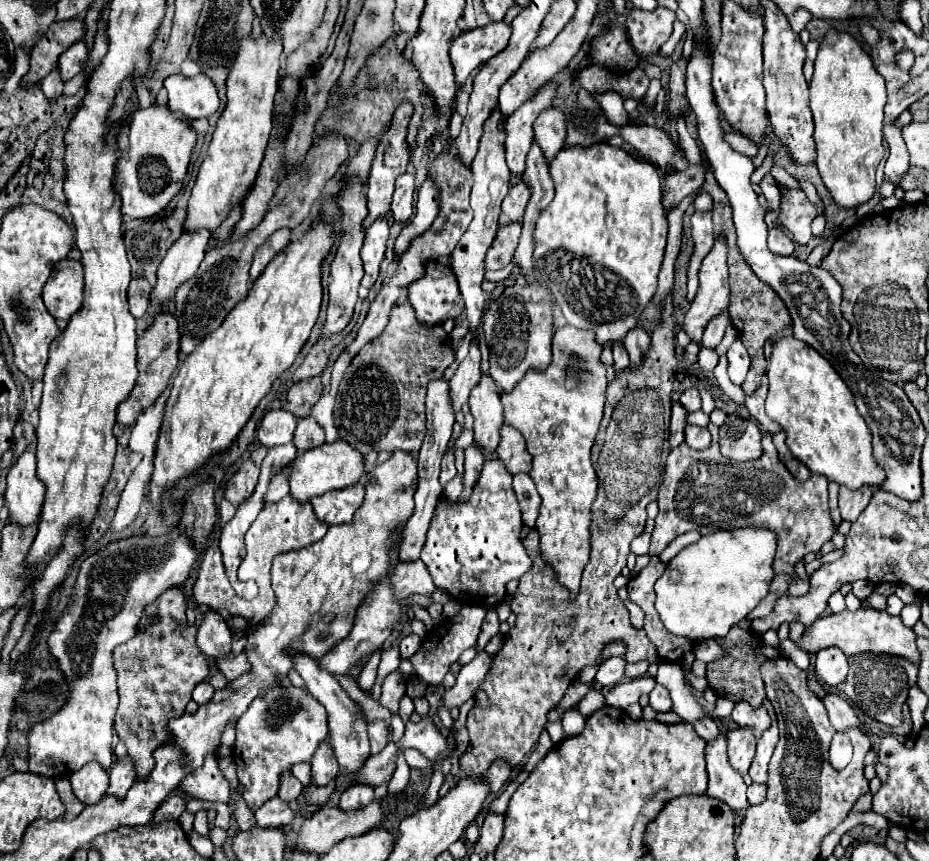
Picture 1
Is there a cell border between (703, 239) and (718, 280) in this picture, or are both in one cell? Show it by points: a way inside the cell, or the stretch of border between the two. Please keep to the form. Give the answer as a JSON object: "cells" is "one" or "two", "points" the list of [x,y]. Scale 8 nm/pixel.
{"cells":"two","points":[[691,302],[694,301],[698,290],[698,275],[701,264],[706,255],[712,250],[715,238]]}

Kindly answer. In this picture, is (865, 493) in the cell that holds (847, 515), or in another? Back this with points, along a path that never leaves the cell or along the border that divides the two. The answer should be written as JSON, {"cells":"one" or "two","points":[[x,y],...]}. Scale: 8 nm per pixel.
{"cells":"one","points":[[848,515],[863,502]]}

